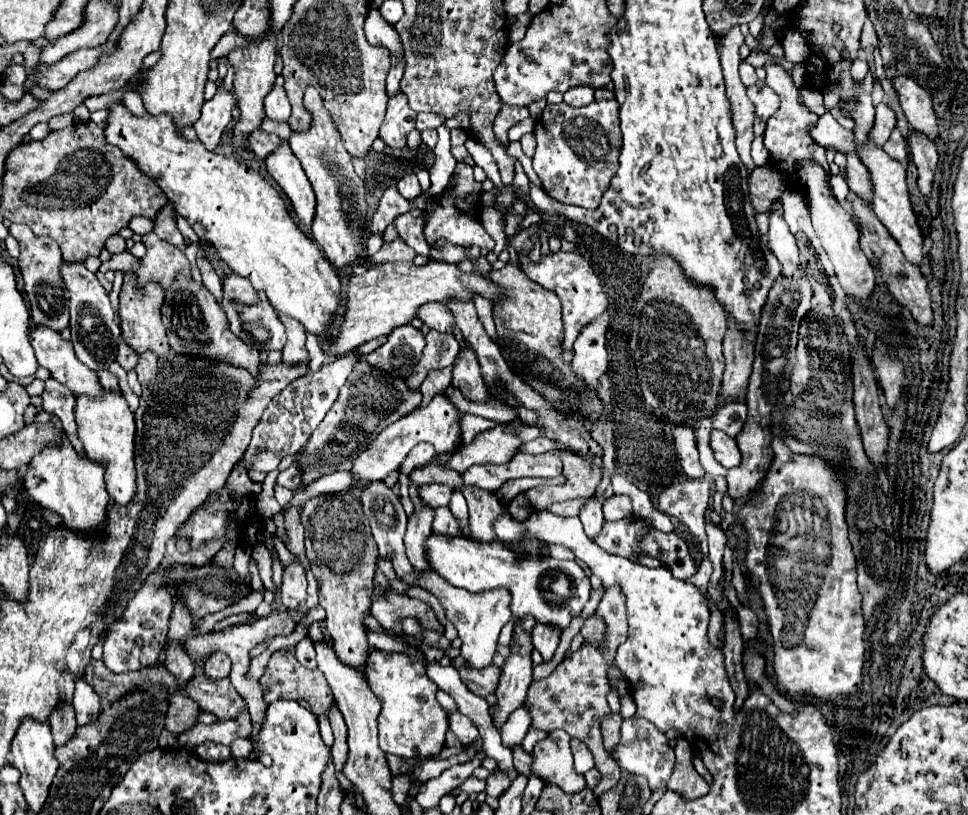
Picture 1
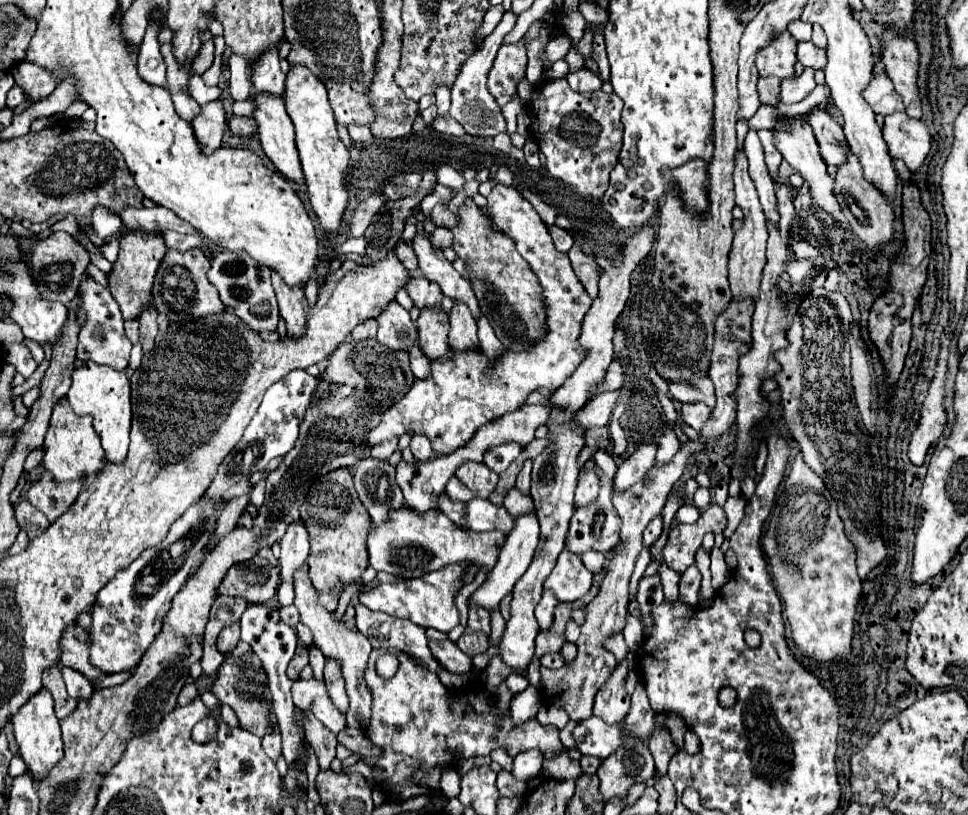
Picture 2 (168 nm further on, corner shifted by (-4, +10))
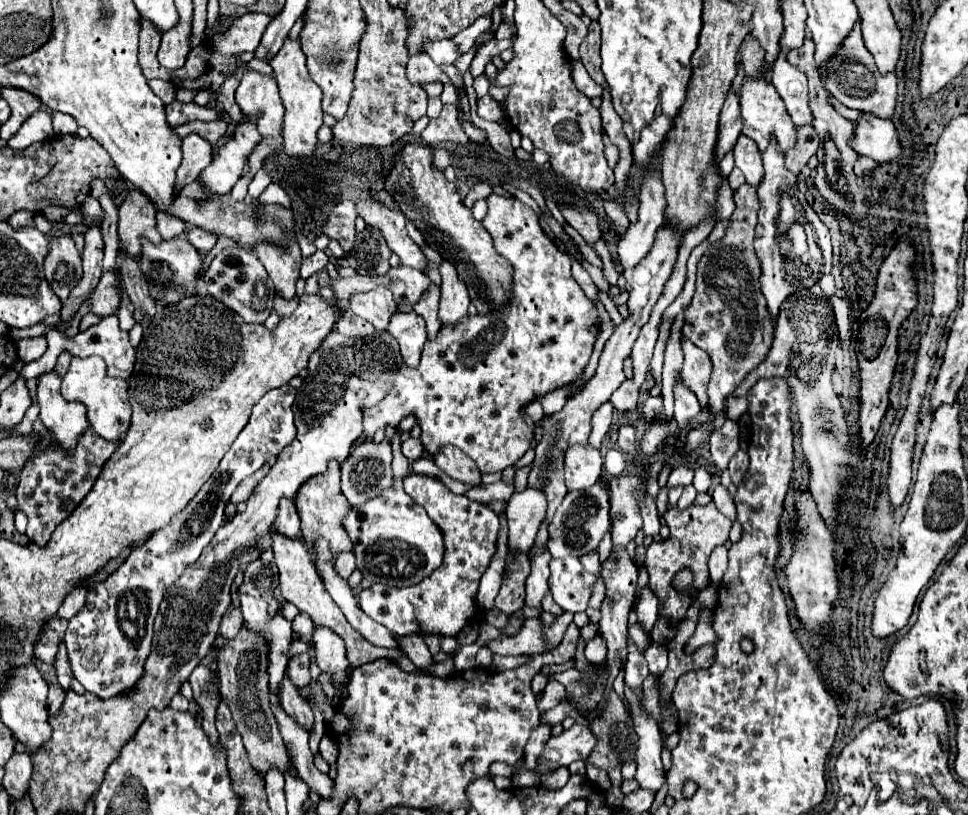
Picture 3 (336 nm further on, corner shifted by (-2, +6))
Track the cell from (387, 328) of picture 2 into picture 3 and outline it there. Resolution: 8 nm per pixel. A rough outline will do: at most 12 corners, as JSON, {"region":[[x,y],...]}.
{"region":[[390,290],[350,296],[350,310],[386,332],[398,306]]}

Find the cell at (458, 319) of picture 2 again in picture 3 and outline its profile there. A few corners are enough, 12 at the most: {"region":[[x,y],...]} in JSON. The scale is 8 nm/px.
{"region":[[442,262],[440,322],[460,324],[470,296],[450,262]]}

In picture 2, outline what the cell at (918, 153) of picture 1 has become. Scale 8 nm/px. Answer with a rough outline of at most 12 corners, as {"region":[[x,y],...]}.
{"region":[[906,112],[884,118],[892,158],[914,172],[930,152],[922,120]]}

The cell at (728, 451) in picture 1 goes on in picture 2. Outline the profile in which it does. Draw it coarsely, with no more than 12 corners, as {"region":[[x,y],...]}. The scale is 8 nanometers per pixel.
{"region":[[684,402],[680,416],[700,430],[710,416],[704,402]]}

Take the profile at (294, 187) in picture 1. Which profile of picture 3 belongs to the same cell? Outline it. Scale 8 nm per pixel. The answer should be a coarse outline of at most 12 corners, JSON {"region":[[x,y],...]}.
{"region":[[246,70],[236,90],[262,138],[280,138],[284,104],[274,78]]}

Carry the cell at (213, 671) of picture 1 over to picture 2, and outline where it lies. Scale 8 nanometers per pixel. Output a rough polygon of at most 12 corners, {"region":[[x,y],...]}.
{"region":[[240,624],[222,628],[216,646],[224,652],[234,650],[240,640]]}

